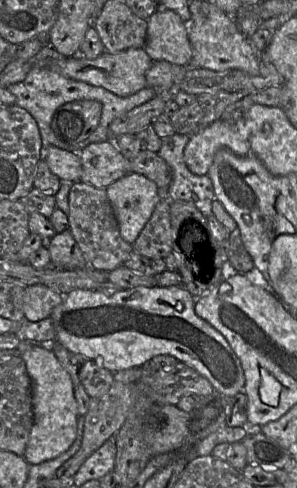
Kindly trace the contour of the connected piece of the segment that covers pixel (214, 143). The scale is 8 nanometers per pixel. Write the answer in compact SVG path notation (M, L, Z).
M244 114L234 123L224 119L216 120L190 137L184 150L185 163L193 174L206 175L216 152L223 148L239 157L252 153L248 121L245 121Z

